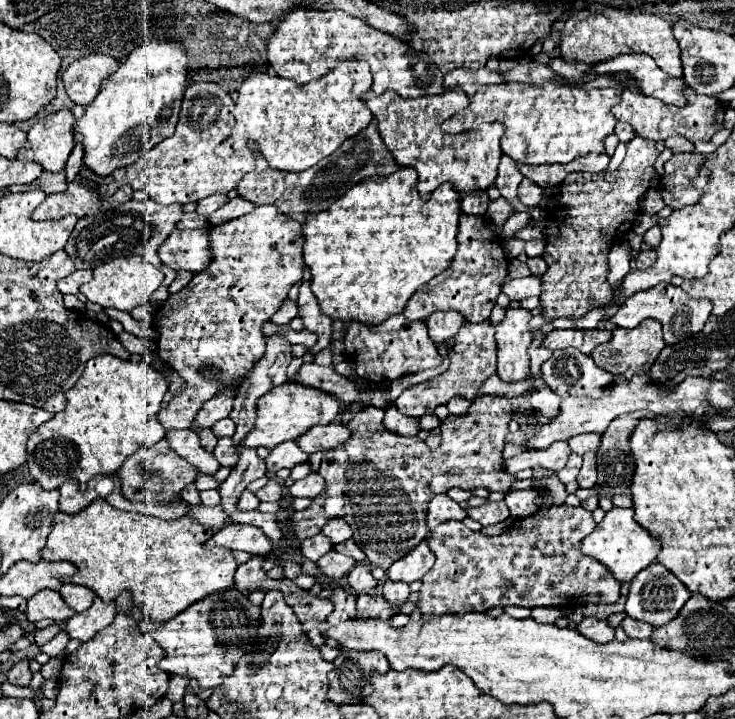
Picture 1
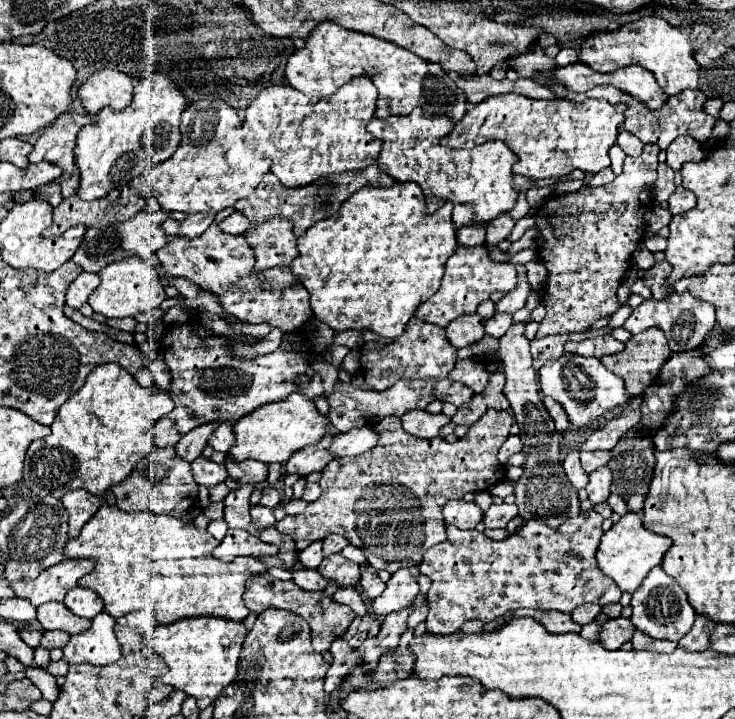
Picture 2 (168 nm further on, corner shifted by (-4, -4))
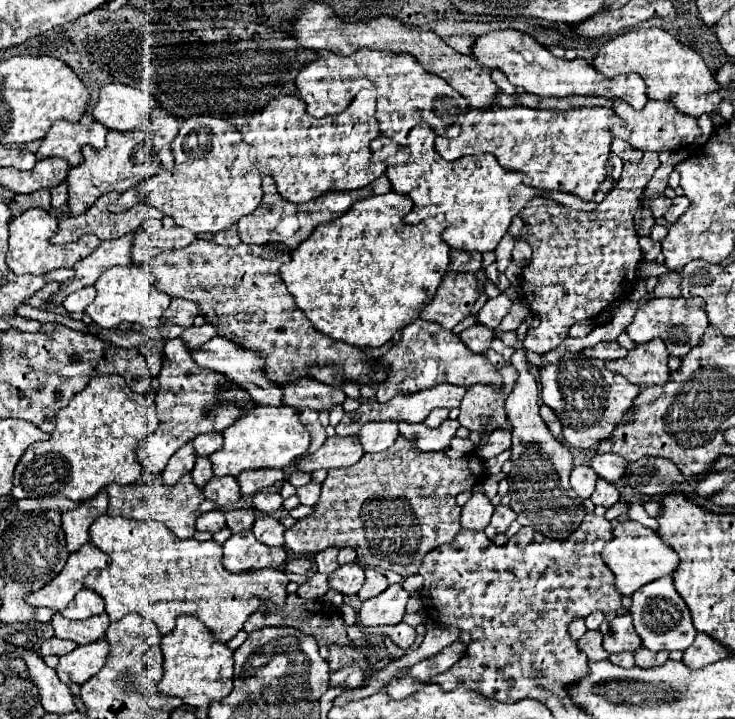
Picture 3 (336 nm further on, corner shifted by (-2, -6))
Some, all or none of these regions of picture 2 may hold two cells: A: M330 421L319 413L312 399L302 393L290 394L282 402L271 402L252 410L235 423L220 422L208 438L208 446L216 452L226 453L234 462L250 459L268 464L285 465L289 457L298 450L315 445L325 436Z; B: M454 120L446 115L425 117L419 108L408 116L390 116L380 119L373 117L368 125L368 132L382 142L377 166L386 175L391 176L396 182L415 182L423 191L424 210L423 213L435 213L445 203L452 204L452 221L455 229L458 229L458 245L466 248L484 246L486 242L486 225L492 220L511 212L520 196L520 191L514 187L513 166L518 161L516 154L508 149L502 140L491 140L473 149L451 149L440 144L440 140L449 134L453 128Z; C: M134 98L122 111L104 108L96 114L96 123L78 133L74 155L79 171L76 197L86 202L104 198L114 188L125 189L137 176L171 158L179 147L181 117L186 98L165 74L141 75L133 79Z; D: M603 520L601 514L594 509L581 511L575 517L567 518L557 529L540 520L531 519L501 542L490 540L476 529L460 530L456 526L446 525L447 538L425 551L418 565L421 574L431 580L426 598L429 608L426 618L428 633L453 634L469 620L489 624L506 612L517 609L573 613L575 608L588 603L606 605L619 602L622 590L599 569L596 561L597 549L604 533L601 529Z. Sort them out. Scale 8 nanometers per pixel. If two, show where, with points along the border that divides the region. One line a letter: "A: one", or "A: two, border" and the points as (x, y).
A: two, border (233, 423), (234, 442), (227, 452)
B: two, border (486, 224), (484, 222), (475, 222), (462, 225), (458, 229)
C: one
D: one

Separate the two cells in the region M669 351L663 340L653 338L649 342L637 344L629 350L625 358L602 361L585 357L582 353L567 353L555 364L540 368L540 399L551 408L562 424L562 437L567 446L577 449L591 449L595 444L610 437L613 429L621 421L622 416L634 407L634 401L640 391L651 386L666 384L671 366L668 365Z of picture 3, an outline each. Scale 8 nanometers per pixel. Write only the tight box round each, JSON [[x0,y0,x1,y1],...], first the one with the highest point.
[[605,338,672,390],[540,353,640,449]]

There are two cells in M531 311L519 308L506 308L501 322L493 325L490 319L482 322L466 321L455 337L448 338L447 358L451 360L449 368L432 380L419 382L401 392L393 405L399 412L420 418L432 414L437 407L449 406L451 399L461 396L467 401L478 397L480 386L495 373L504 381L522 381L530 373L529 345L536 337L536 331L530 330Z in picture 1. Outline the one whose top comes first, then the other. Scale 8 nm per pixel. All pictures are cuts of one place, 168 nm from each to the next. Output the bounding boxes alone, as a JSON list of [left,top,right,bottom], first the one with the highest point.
[[495,308,536,381],[392,319,496,418]]

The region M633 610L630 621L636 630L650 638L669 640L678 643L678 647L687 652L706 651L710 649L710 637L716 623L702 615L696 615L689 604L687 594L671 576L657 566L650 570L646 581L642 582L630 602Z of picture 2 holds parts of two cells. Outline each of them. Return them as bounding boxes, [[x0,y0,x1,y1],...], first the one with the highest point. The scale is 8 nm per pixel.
[[630,565,696,643],[678,615,716,652]]

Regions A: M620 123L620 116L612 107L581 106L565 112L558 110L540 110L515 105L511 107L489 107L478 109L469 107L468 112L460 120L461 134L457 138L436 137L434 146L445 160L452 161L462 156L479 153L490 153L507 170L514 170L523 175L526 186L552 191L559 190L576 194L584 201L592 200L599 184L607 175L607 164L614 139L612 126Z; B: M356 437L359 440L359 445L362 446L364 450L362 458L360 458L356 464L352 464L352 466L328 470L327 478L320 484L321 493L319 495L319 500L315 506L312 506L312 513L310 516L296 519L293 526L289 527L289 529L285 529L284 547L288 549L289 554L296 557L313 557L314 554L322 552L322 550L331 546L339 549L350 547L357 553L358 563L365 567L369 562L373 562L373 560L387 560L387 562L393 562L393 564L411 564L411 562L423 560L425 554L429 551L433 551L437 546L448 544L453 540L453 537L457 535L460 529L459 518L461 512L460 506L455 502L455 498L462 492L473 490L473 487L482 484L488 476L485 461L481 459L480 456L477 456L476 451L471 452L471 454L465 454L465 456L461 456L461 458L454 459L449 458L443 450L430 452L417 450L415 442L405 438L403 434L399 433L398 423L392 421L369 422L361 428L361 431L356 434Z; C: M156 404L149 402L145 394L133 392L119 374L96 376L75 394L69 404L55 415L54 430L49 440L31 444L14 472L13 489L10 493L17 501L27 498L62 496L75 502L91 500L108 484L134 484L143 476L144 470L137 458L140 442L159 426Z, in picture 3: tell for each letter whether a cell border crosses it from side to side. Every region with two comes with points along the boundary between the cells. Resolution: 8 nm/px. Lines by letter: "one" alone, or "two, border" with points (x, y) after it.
A: one
B: two, border (400, 433), (382, 451), (364, 453)
C: one

